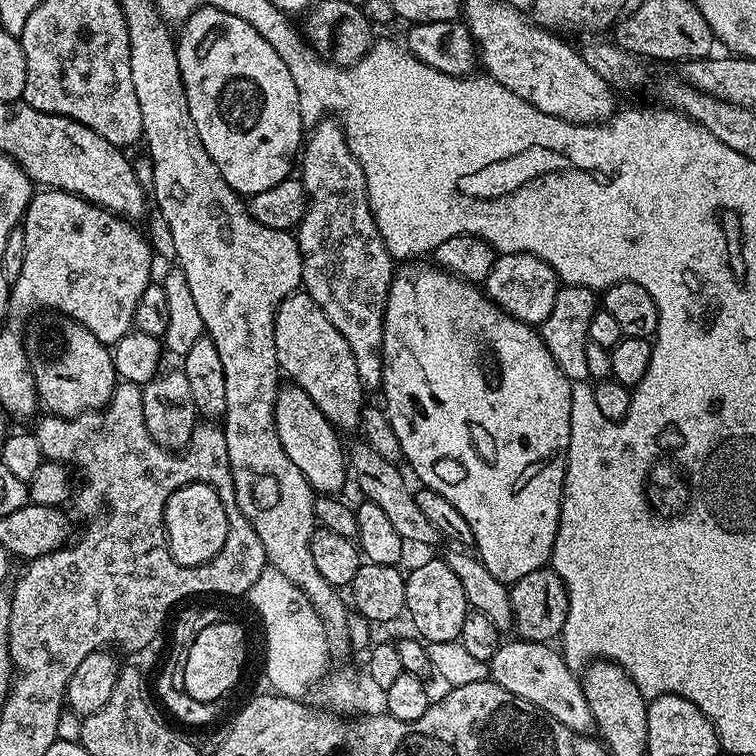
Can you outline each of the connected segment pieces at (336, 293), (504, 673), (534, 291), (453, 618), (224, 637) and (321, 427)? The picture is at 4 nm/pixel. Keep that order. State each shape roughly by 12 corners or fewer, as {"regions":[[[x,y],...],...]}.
{"regions":[[[339,120],[298,160],[303,291],[384,383],[394,261]],[[512,638],[490,679],[581,734],[584,685],[551,643]],[[529,252],[497,255],[491,300],[524,324],[550,318],[555,270]],[[447,559],[405,579],[406,616],[428,644],[459,641],[466,590]],[[220,618],[194,639],[182,689],[223,701],[244,672],[244,628]],[[294,383],[277,391],[282,450],[316,494],[349,479],[341,433]]]}

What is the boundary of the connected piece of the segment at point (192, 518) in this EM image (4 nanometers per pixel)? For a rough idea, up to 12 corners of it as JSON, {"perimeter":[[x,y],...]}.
{"perimeter":[[183,483],[164,531],[176,564],[196,568],[226,540],[225,507],[209,484]]}

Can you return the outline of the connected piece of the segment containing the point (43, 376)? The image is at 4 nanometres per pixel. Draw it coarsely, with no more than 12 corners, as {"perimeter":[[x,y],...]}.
{"perimeter":[[61,312],[27,321],[36,394],[53,416],[98,412],[118,383],[109,345]]}

